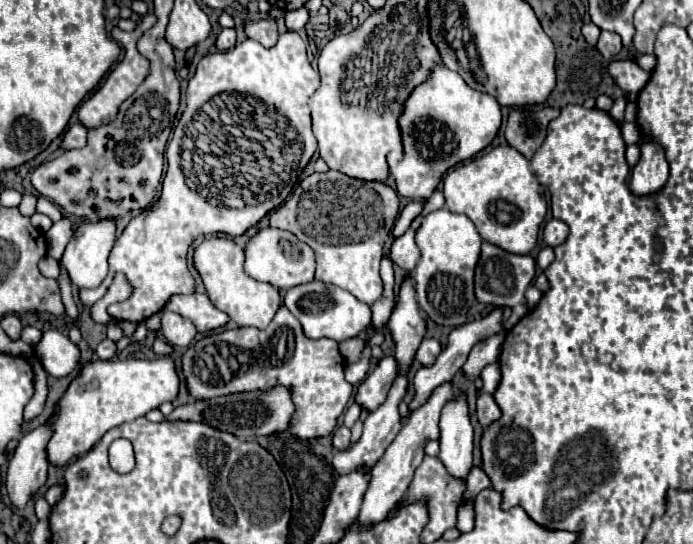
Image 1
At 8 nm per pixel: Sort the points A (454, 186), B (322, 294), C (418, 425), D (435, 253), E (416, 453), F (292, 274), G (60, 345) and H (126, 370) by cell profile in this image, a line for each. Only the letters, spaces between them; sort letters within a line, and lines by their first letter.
A
B
C E
D
F
G
H

